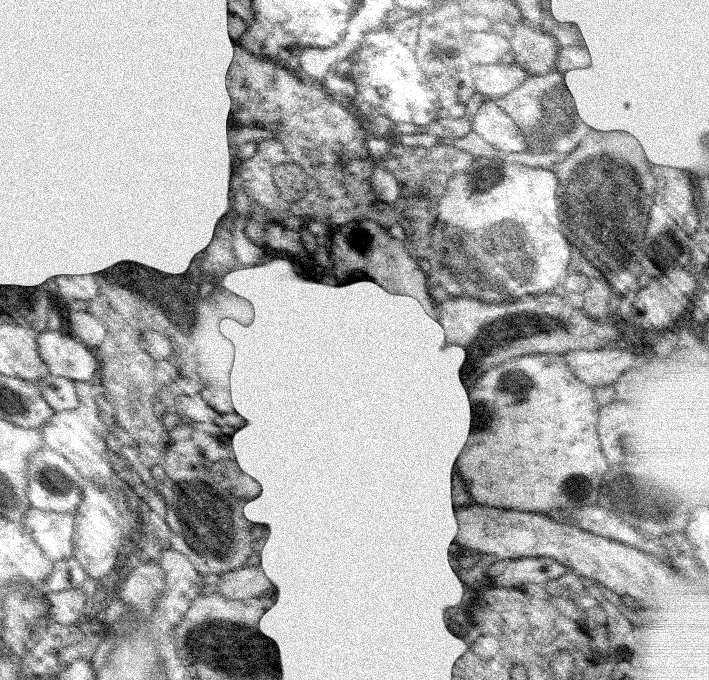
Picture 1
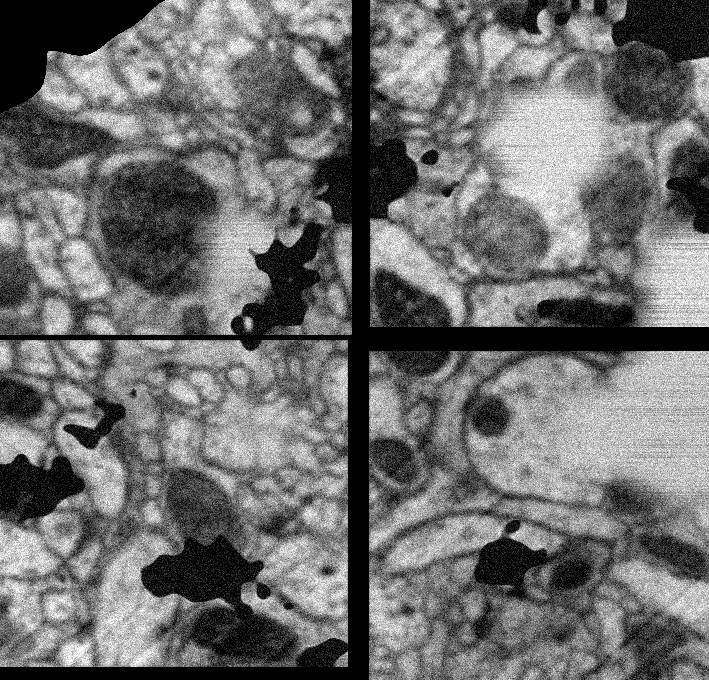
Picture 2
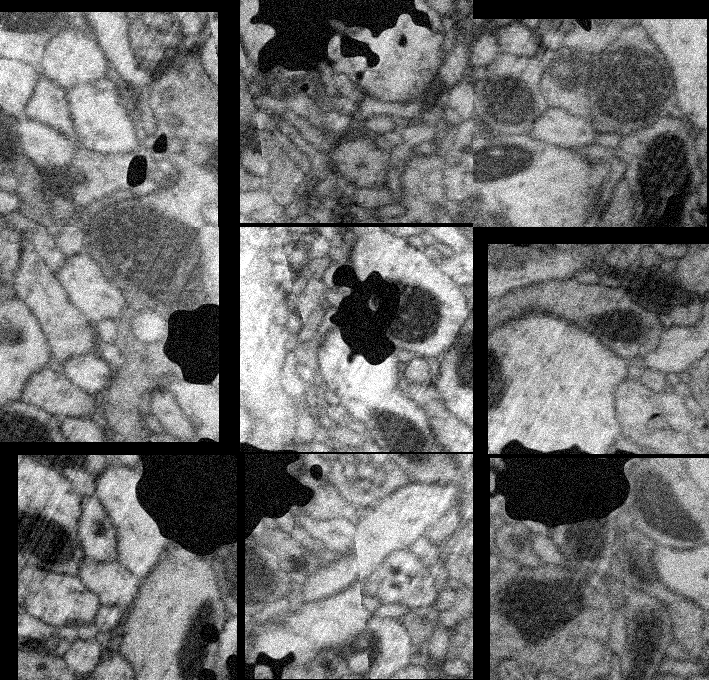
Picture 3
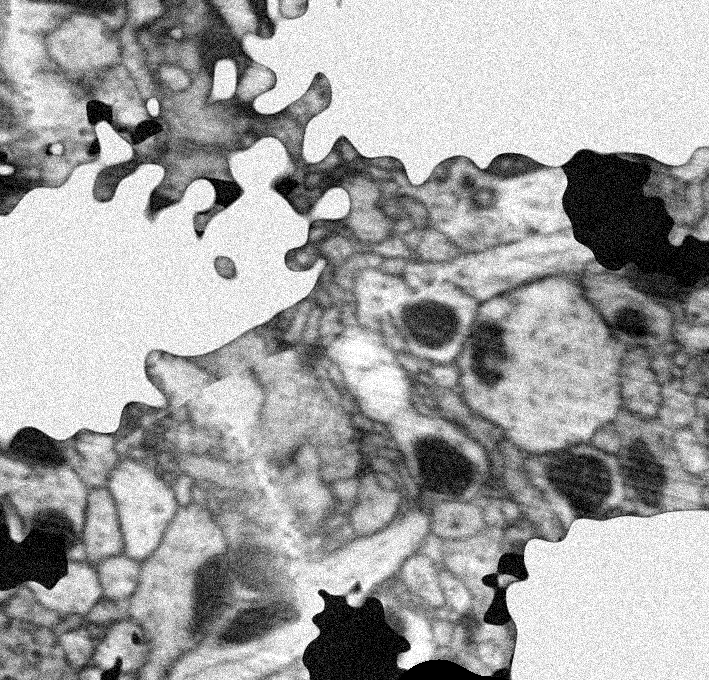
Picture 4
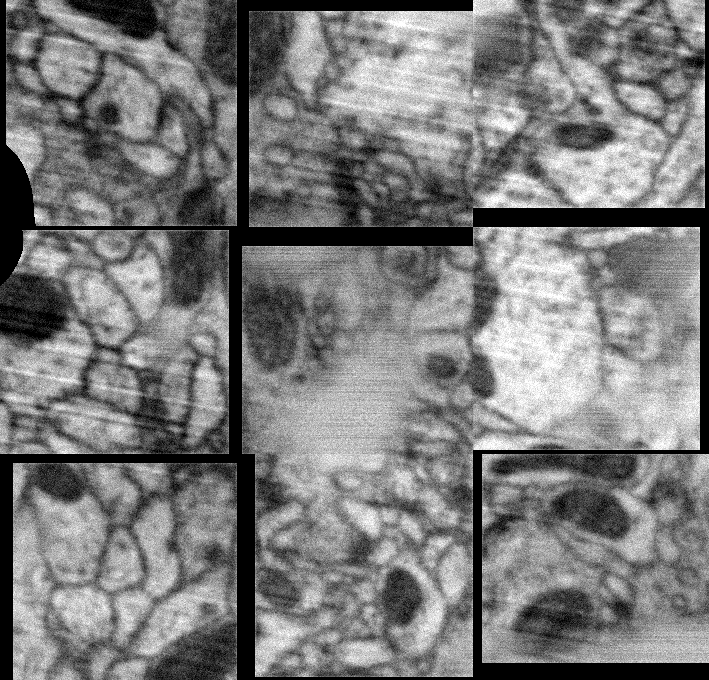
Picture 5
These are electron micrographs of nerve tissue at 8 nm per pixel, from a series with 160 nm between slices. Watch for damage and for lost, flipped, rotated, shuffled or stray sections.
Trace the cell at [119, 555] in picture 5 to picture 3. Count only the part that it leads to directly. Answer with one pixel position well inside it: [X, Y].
[96, 531]

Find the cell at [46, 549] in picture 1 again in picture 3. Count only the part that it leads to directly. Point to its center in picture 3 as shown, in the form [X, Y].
[114, 585]

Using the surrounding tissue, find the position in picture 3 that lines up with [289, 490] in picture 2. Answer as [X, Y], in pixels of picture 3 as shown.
[309, 525]

